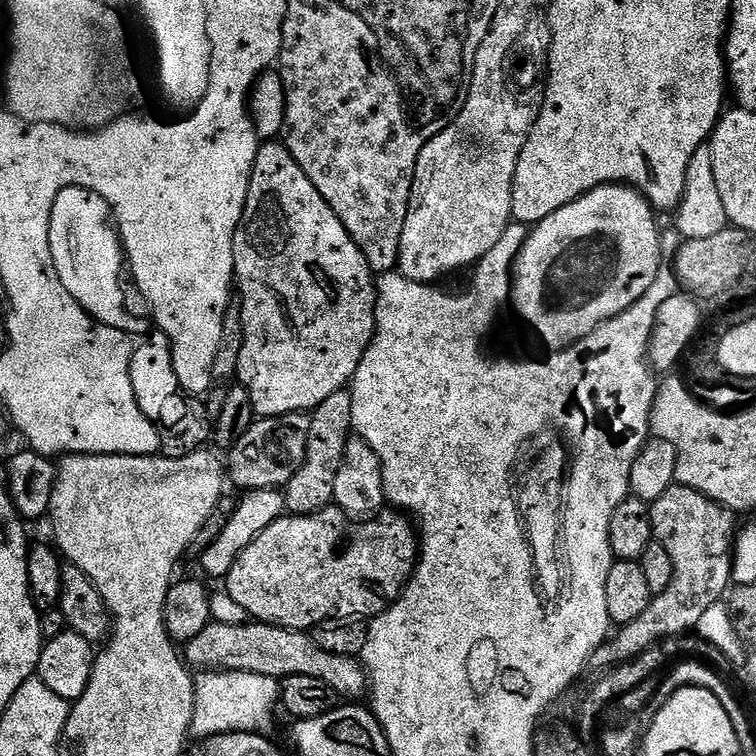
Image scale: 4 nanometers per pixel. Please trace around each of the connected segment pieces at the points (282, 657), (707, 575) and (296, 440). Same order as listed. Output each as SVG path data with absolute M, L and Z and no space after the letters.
M249 622L242 626L222 626L210 623L198 638L189 640L183 645L182 656L189 669L205 672L249 672L263 676L301 676L302 678L318 678L318 682L326 682L330 690L336 692L337 697L344 702L360 702L369 695L368 673L365 665L355 656L342 656L340 654L326 654L312 641L308 632L295 632L289 628L273 628L271 624Z
M682 482L673 484L666 494L662 494L662 498L651 501L648 513L652 539L662 546L662 550L666 550L666 554L670 554L674 576L670 578L670 586L666 586L662 594L652 597L637 620L623 625L617 631L620 632L617 636L615 633L605 640L604 645L592 655L590 664L593 669L607 670L624 664L663 640L691 633L698 626L702 614L706 614L710 606L721 603L732 584L732 550L738 531L737 513L731 508L715 504Z
M291 412L275 418L256 418L246 434L227 453L226 476L243 490L258 488L283 489L294 478L306 458L306 442L310 442L310 415Z

